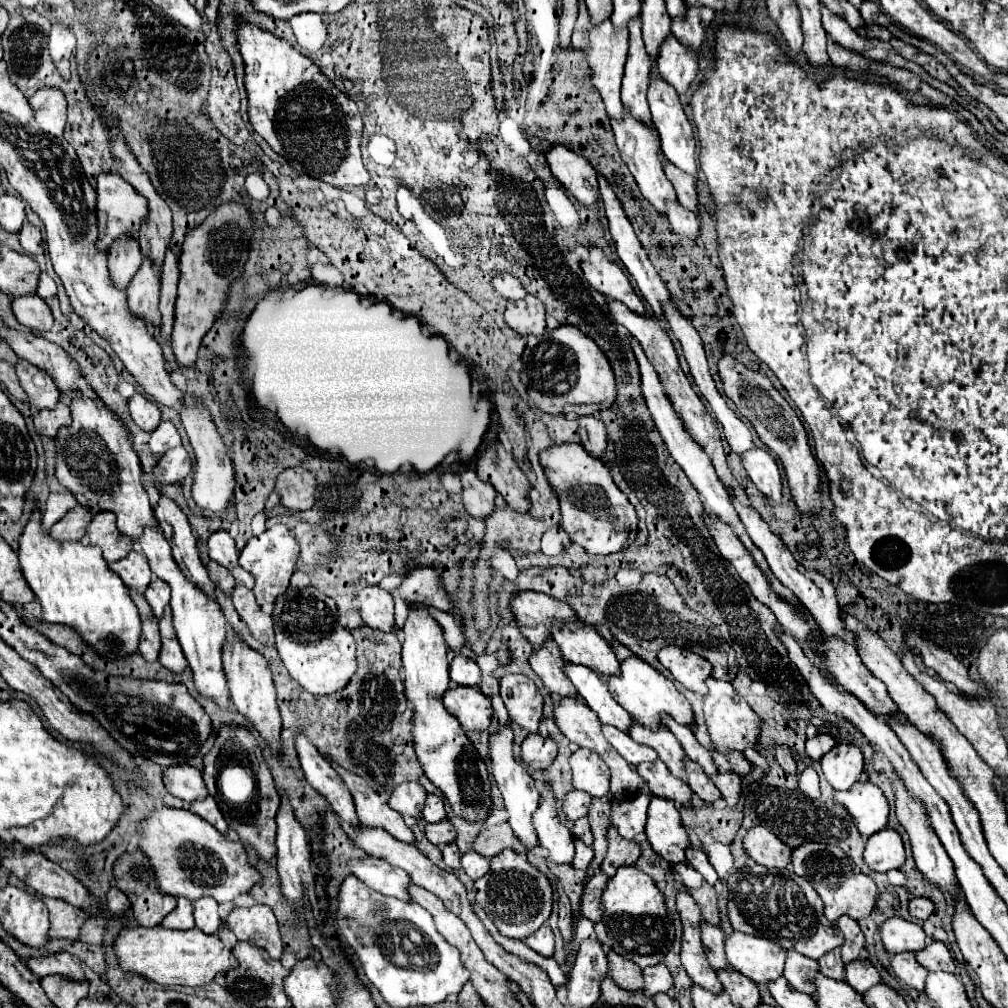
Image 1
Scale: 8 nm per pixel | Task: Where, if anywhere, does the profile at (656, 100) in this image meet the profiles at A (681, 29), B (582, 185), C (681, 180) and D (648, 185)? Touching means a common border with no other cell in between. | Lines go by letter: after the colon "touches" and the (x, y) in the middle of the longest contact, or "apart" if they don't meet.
A: apart
B: apart
C: touches (680, 168)
D: touches (659, 137)

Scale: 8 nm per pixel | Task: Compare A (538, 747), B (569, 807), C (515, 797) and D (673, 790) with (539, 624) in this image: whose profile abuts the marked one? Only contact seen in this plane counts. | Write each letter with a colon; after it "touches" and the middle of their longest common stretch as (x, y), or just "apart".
A: apart
B: apart
C: apart
D: apart

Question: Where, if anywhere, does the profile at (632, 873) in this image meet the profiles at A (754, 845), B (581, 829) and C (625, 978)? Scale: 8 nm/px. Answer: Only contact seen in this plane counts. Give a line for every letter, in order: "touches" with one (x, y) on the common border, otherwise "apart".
A: apart
B: apart
C: touches (634, 962)

